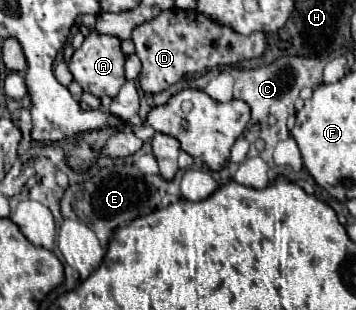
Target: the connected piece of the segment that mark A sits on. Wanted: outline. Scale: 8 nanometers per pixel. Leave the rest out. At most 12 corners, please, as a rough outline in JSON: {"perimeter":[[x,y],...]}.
{"perimeter":[[92,32],[70,72],[90,94],[114,98],[126,56],[116,36]]}

